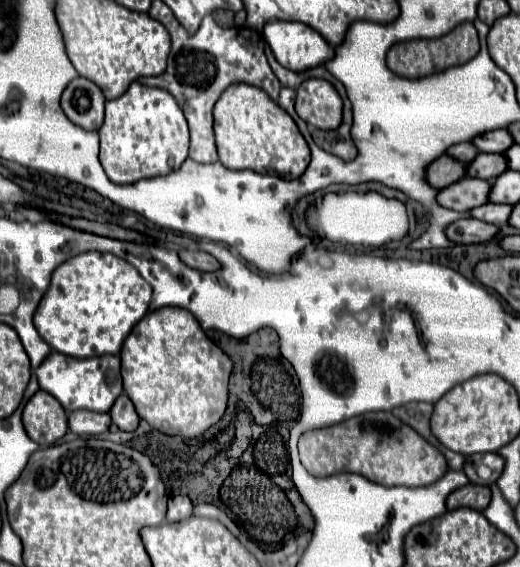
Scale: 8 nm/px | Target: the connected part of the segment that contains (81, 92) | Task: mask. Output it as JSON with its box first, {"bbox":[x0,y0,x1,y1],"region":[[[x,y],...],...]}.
{"bbox":[61,77,105,129],"region":[[[75,77],[67,85],[61,97],[61,107],[65,115],[83,129],[99,129],[103,125],[105,97],[101,89],[85,77]]]}

